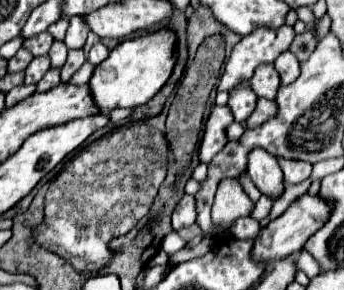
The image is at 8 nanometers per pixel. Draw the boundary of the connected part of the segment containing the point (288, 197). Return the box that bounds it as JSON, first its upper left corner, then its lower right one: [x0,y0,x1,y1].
[260,178,313,228]

